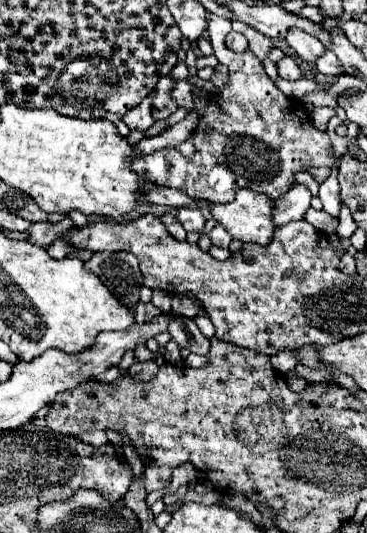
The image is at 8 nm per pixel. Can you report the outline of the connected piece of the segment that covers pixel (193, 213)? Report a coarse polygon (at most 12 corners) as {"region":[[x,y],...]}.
{"region":[[180,208],[176,218],[186,232],[202,232],[206,220],[198,208]]}

